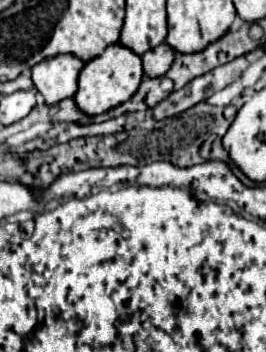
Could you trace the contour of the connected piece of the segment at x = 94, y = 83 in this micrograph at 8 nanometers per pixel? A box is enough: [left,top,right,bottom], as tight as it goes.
[75,45,143,115]

